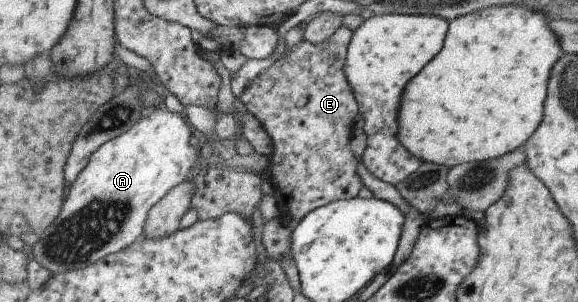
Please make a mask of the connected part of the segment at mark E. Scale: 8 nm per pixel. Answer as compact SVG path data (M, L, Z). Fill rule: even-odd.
M342 25L328 40L321 44L308 42L308 40L302 38L295 47L293 46L286 50L284 58L278 60L278 62L275 62L268 69L258 75L238 96L239 100L248 110L248 113L262 122L266 132L270 134L270 138L272 138L272 142L274 142L274 154L272 154L270 159L270 168L268 173L274 181L274 196L278 208L280 209L280 212L286 214L286 216L289 216L292 219L291 223L293 225L297 225L307 216L308 213L326 206L331 202L358 198L360 191L364 188L362 180L360 180L360 176L358 176L358 164L360 164L362 158L354 156L354 152L352 152L352 148L350 148L352 134L354 134L354 118L356 118L358 113L360 113L359 102L356 100L355 90L352 88L351 82L348 80L347 71L344 70L344 66L347 65L347 54L352 42L353 34L353 30L350 30L348 26Z

